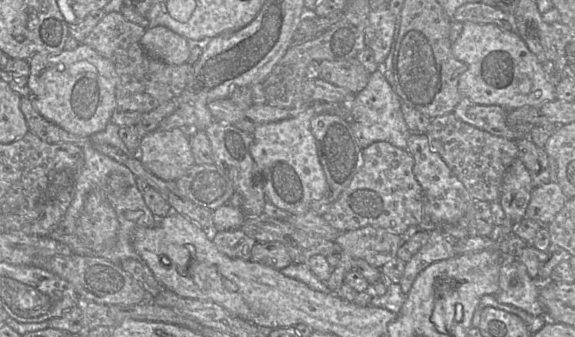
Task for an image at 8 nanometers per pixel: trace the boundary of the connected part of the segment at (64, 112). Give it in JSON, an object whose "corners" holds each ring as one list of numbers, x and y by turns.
{"corners":[[84,43,58,54,38,52,27,61,33,104,45,119,81,137,91,137,108,125,117,109,117,72,112,61]]}

